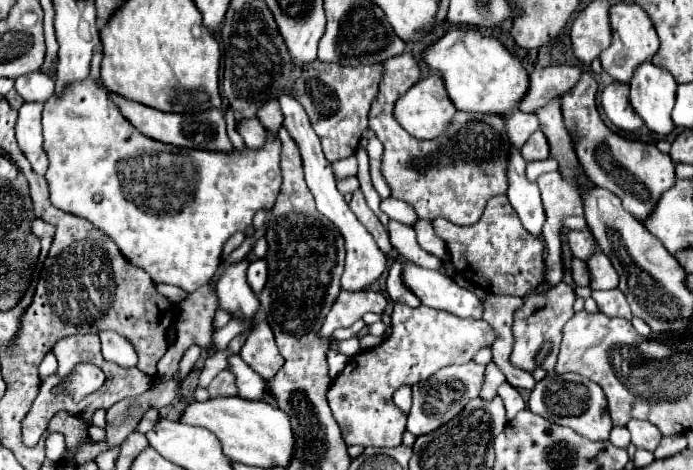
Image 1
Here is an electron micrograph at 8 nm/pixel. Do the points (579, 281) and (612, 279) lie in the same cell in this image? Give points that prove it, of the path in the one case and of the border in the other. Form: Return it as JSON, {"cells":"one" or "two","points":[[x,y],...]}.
{"cells":"two","points":[[584,260],[584,263],[586,264],[588,271],[590,272],[589,286]]}

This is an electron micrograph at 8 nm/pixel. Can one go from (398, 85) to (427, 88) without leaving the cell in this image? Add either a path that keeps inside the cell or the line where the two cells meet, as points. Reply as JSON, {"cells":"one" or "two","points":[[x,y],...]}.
{"cells":"two","points":[[421,78],[396,103],[394,115],[398,123],[403,126]]}

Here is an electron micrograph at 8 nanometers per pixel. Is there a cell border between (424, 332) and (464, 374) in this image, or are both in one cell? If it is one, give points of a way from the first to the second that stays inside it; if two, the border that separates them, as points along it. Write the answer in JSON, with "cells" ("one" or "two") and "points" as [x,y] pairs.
{"cells":"two","points":[[412,387],[416,383],[427,381],[444,367],[469,363],[473,360]]}

